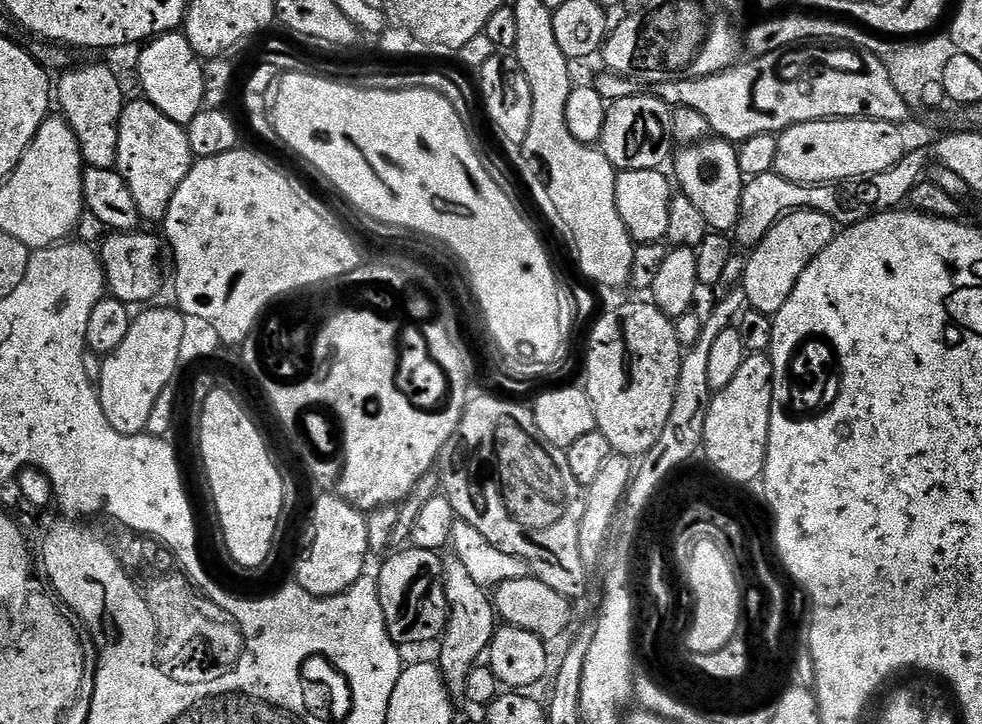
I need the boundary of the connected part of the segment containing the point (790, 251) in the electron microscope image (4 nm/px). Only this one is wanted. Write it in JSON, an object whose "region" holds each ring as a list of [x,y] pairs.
{"region":[[[798,208],[795,212],[787,212],[778,223],[762,238],[757,248],[747,253],[747,262],[742,289],[745,292],[747,307],[758,310],[762,314],[775,317],[782,306],[786,306],[786,298],[794,290],[798,278],[802,278],[802,270],[830,246],[836,237],[838,226],[826,214],[818,214],[818,210]]]}

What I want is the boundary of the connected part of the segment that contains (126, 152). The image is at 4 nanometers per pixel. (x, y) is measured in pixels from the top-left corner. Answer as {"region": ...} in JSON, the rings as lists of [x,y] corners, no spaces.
{"region":[[[143,98],[129,99],[125,103],[118,126],[118,158],[115,169],[126,186],[130,186],[130,194],[134,194],[141,221],[163,221],[178,186],[182,186],[193,163],[185,125],[170,122],[162,110]]]}

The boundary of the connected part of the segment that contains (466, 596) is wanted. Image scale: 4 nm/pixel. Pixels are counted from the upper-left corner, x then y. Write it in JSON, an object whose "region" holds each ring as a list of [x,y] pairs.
{"region":[[[455,554],[443,557],[444,561],[444,589],[448,603],[448,626],[444,629],[442,643],[439,645],[440,657],[438,663],[440,673],[448,684],[448,693],[454,698],[464,696],[466,678],[472,668],[477,667],[476,660],[485,655],[492,646],[492,639],[498,627],[496,605],[486,591],[483,584],[474,582],[474,578],[466,571],[462,558]]]}

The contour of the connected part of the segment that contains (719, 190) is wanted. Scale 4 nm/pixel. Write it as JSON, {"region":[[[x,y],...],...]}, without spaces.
{"region":[[[706,138],[696,144],[679,149],[673,157],[674,175],[681,195],[690,199],[711,231],[729,233],[735,229],[741,209],[741,194],[746,178],[738,164],[738,150],[731,142],[719,138]]]}

